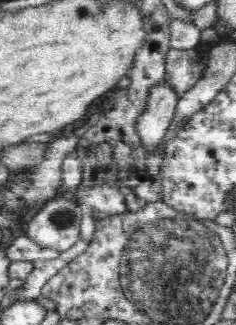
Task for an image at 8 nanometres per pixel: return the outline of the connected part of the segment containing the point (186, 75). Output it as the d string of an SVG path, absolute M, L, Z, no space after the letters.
M168 50L165 66L166 78L182 97L185 91L192 89L200 79L200 70L197 66L194 50Z

